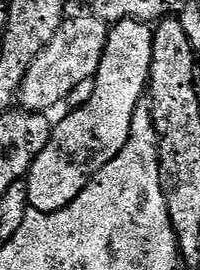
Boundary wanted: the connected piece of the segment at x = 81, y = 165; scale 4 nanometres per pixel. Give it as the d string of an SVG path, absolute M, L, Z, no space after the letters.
M131 16L124 17L123 19L125 19L124 22L119 22L116 24L116 26L112 25L110 27L107 35L107 43L105 44L104 56L101 60L99 71L97 71L93 79L93 87L95 86L95 91L88 96L87 103L85 103L84 106L77 107L76 110L68 116L68 118L63 118L60 120L60 122L57 122L57 125L54 127L54 129L52 129L49 144L41 153L39 153L37 160L31 166L31 172L25 179L27 183L27 200L30 205L40 206L43 208L43 210L52 210L52 207L64 207L69 205L70 202L74 201L76 196L78 196L81 188L85 188L85 186L89 186L89 184L97 182L99 178L103 178L103 176L99 176L99 174L95 174L95 172L103 172L103 170L105 170L105 166L107 166L107 162L105 162L105 160L109 160L109 158L115 154L114 148L118 145L122 145L123 139L128 139L133 135L131 121L133 121L135 118L135 109L138 108L139 101L144 101L145 95L148 93L148 87L151 80L151 66L154 64L155 36L151 26L149 28L143 22L134 22L136 19Z

